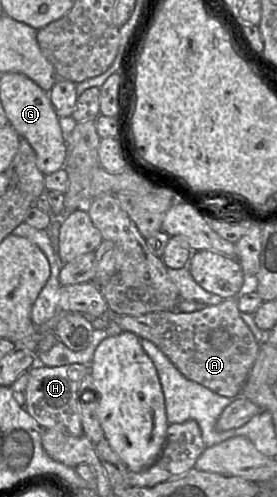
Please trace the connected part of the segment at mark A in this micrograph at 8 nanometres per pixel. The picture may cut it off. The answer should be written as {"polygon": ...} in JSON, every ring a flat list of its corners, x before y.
{"polygon":[[223,299,215,305,194,312,162,311,142,315,125,315,107,312,100,316,115,322,121,329,131,332,141,339,154,343,189,380,208,388,216,394,234,399,240,394,240,388,250,373,261,349,251,329,241,317,235,299]]}

